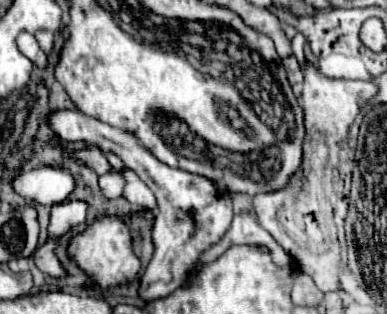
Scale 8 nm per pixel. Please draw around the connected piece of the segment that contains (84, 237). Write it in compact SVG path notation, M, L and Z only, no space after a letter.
M101 218L93 226L89 226L83 234L75 236L73 244L69 246L71 256L75 262L103 288L127 284L139 272L139 258L133 252L133 236L127 226L119 218Z

